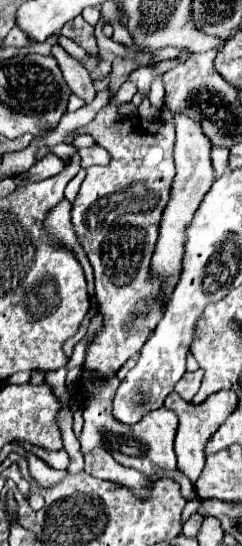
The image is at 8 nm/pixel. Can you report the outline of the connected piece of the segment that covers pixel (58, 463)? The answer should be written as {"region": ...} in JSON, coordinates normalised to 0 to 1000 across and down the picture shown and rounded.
{"region":[[[79,810],[112,828],[145,832],[153,839],[169,839],[194,853],[227,857],[227,861],[269,861],[285,853],[285,839],[277,839],[277,828],[269,824],[244,824],[244,828],[202,828],[202,824],[178,824],[161,817],[128,817],[120,810]]]}

